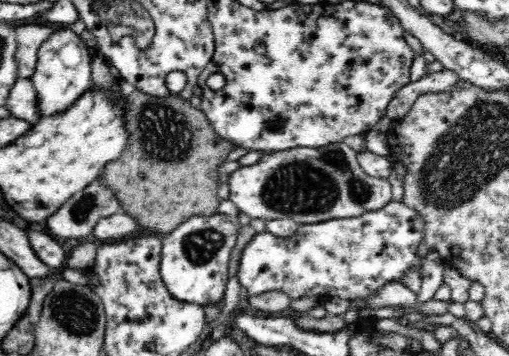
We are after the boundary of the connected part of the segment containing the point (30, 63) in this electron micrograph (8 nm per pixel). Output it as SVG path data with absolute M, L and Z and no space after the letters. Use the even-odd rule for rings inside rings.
M34 24L16 28L16 42L18 42L16 66L18 66L19 77L30 78L35 73L40 44L44 43L55 29L56 27L51 29L50 26Z

